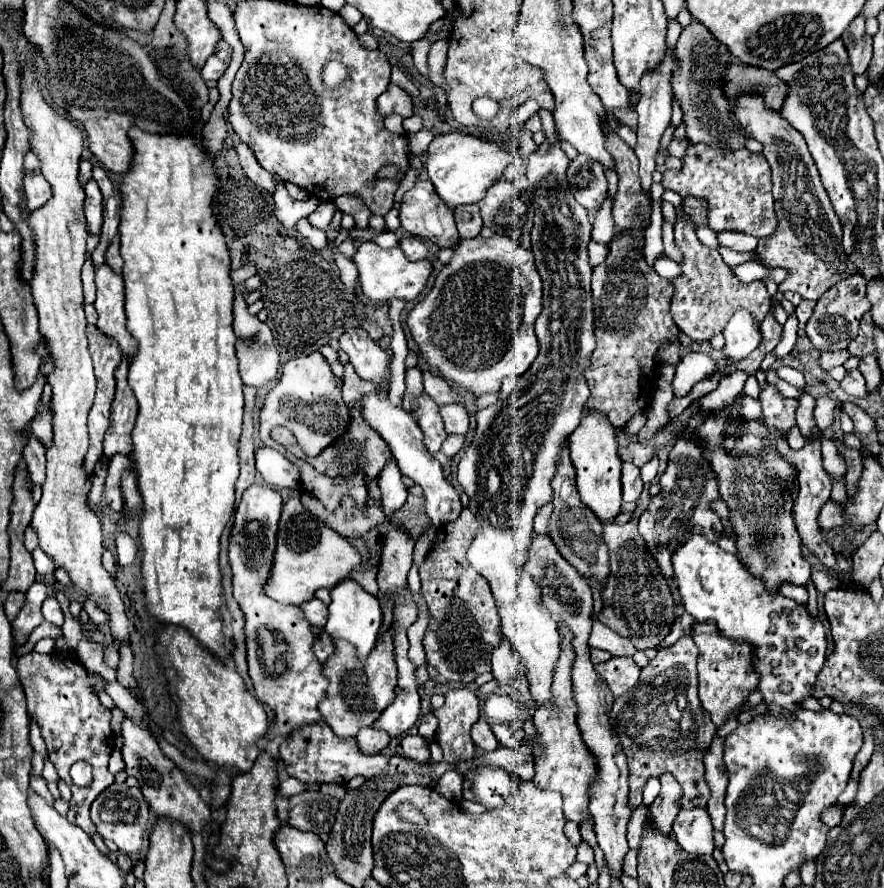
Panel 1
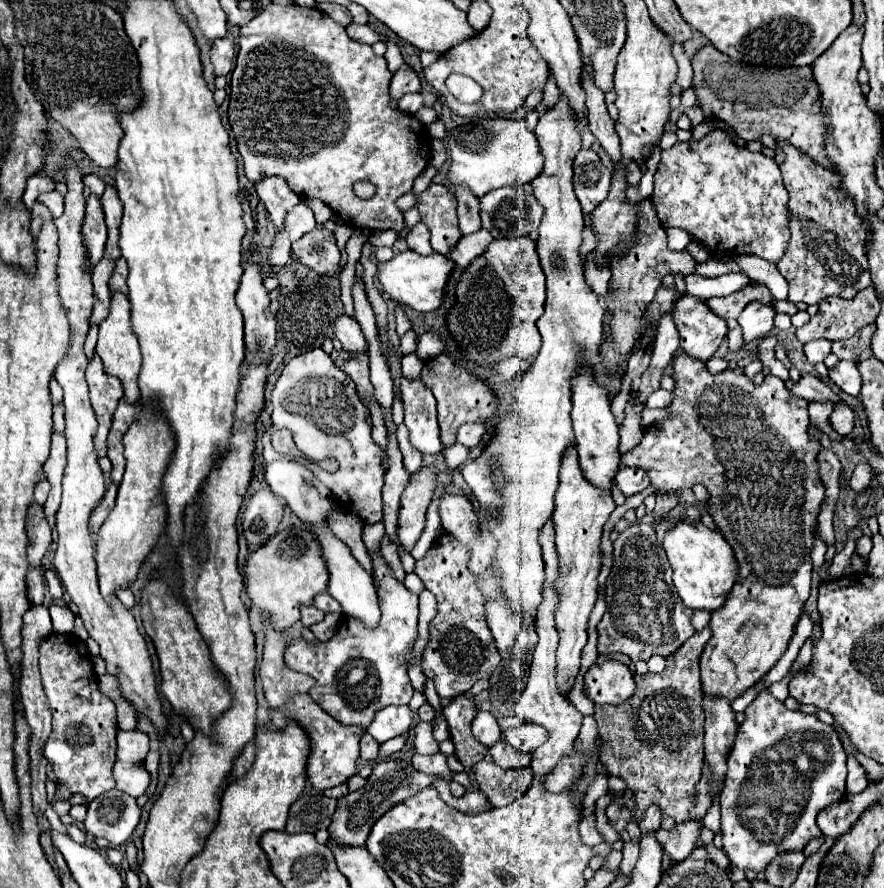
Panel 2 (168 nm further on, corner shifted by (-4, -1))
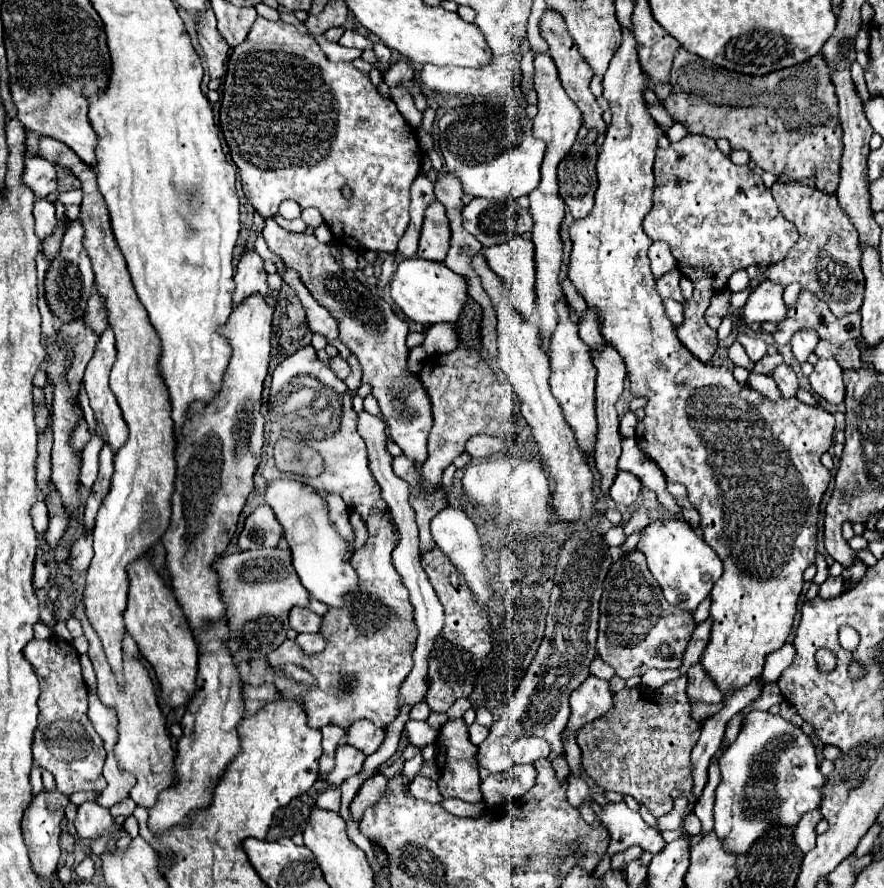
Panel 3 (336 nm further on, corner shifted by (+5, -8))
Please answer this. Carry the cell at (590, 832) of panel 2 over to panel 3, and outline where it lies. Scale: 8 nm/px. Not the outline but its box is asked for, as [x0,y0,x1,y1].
[567,775,591,809]

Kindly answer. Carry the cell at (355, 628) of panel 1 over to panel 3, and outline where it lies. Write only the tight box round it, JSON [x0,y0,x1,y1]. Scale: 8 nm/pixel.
[265,479,359,607]

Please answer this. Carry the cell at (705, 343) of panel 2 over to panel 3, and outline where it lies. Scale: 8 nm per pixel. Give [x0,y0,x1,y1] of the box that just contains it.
[643,135,799,363]

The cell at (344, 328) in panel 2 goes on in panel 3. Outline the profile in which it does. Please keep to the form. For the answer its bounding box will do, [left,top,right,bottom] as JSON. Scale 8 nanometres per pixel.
[283,269,339,341]

